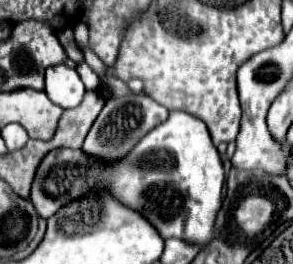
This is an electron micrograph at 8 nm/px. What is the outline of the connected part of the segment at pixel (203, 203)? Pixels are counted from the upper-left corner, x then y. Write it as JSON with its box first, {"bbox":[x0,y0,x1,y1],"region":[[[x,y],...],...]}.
{"bbox":[31,111,223,247],"region":[[[171,111],[167,121],[149,131],[125,159],[113,165],[103,165],[99,159],[87,157],[81,149],[55,149],[47,153],[35,173],[31,203],[47,219],[71,199],[91,189],[107,187],[121,203],[143,213],[163,239],[177,237],[205,247],[213,239],[223,181],[223,165],[205,123],[185,111]]]}

